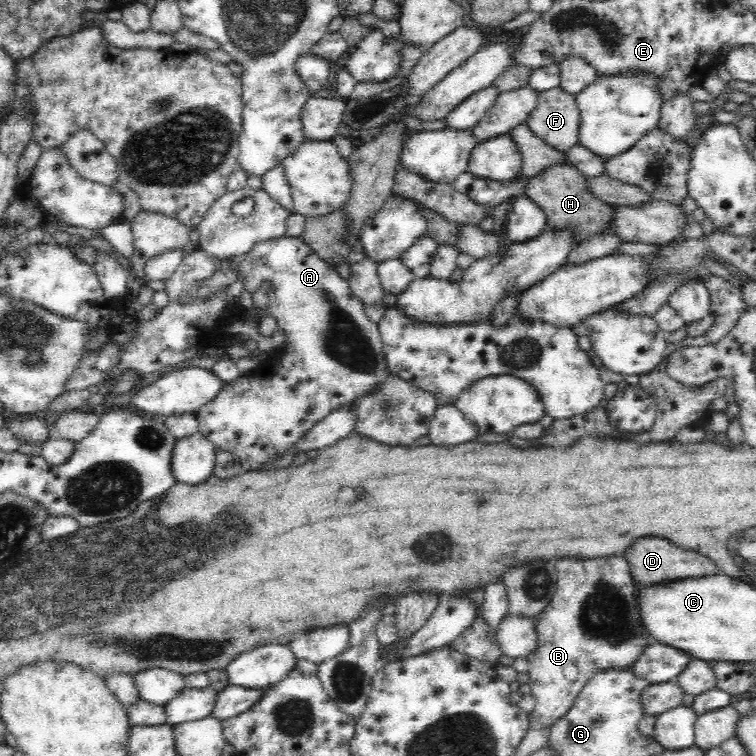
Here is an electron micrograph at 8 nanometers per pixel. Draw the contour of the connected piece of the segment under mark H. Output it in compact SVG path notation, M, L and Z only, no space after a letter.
M554 165L544 169L527 182L526 194L543 211L546 216L546 228L552 230L570 230L574 236L574 244L584 242L586 239L600 233L613 234L611 230L614 222L616 206L606 204L596 198L588 188L587 176L576 167L570 165Z

